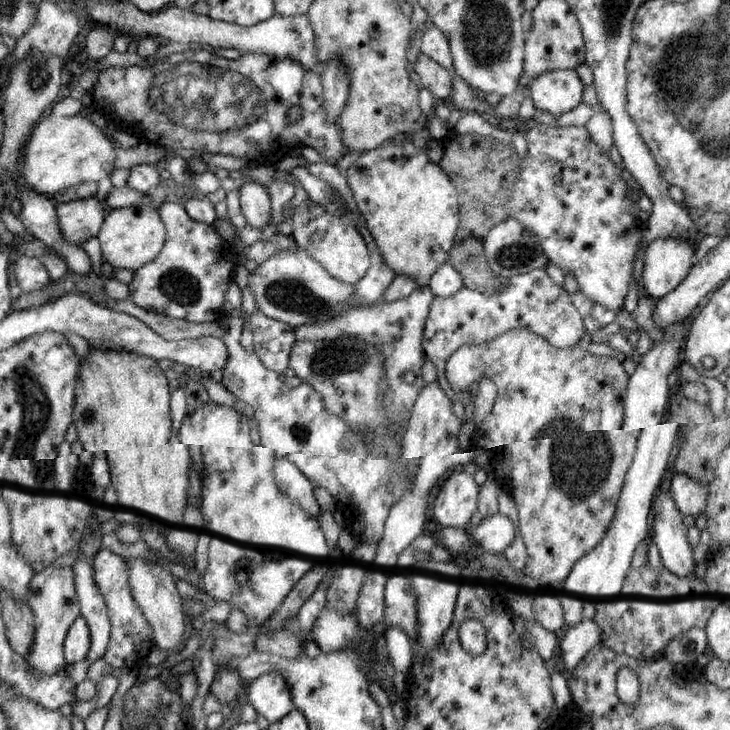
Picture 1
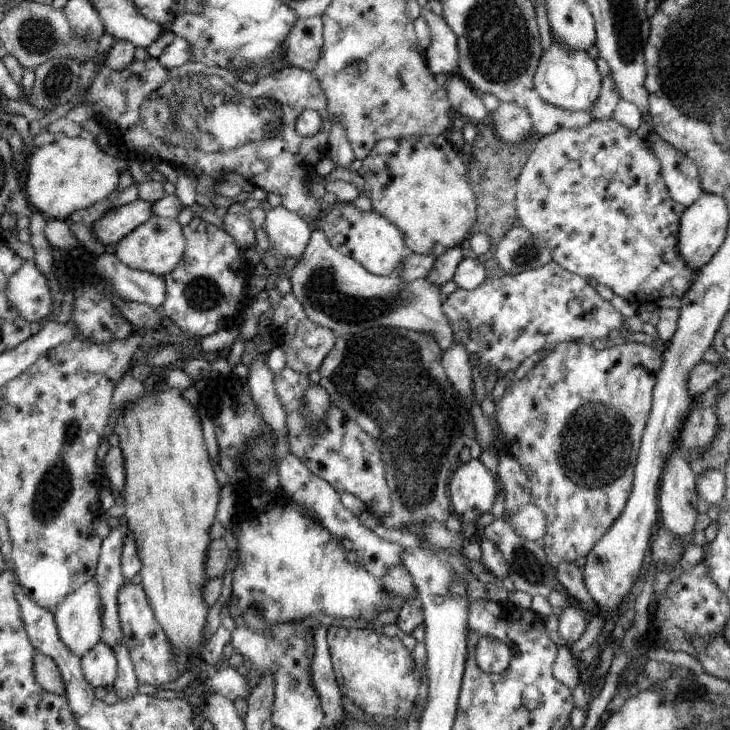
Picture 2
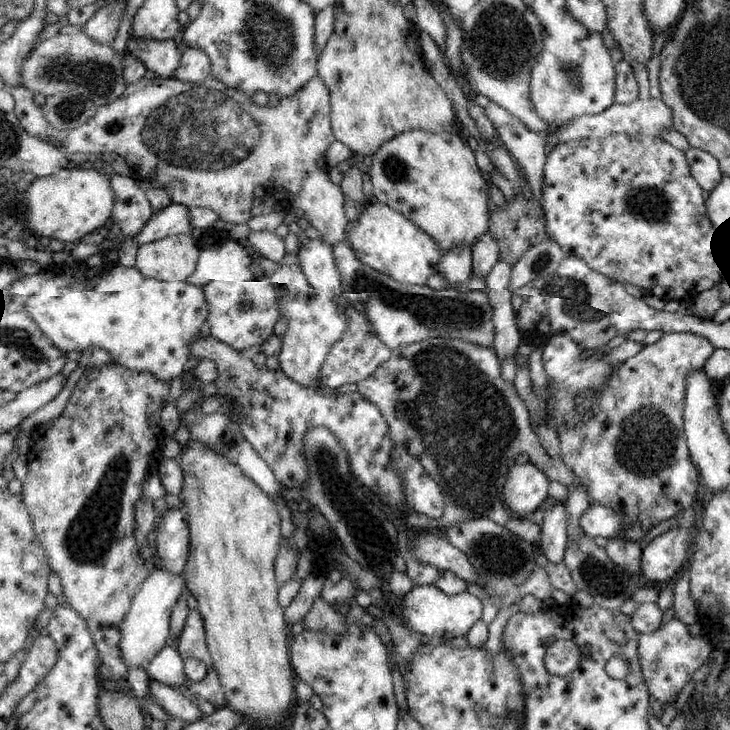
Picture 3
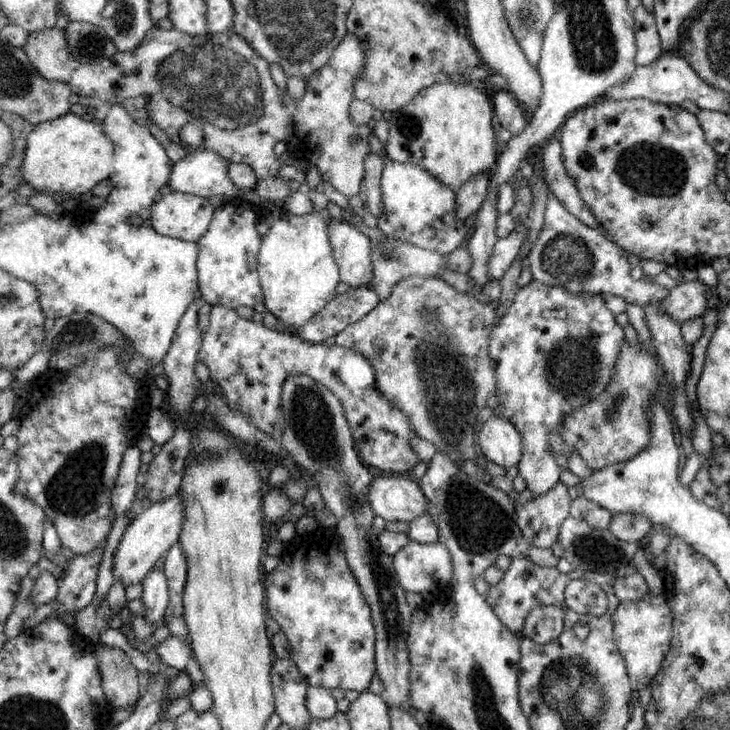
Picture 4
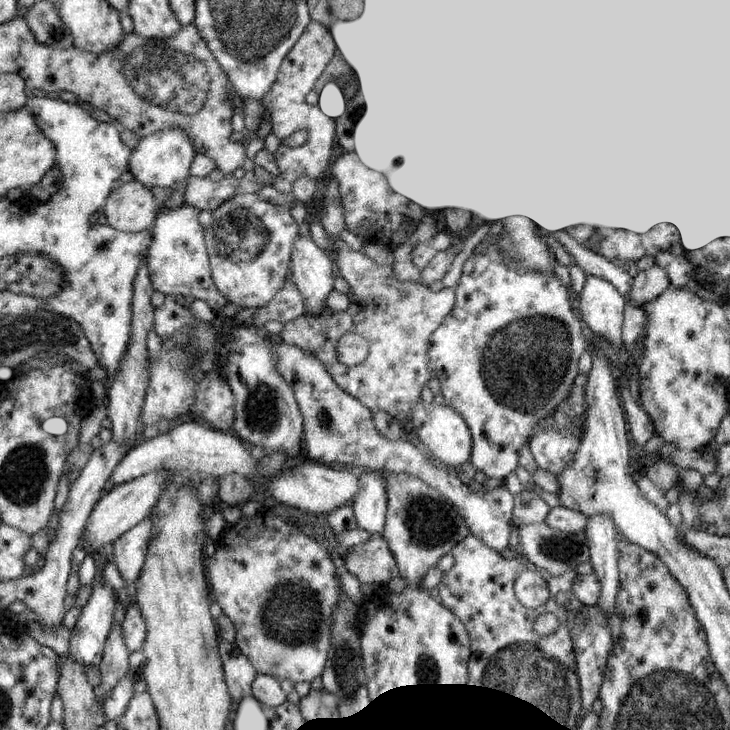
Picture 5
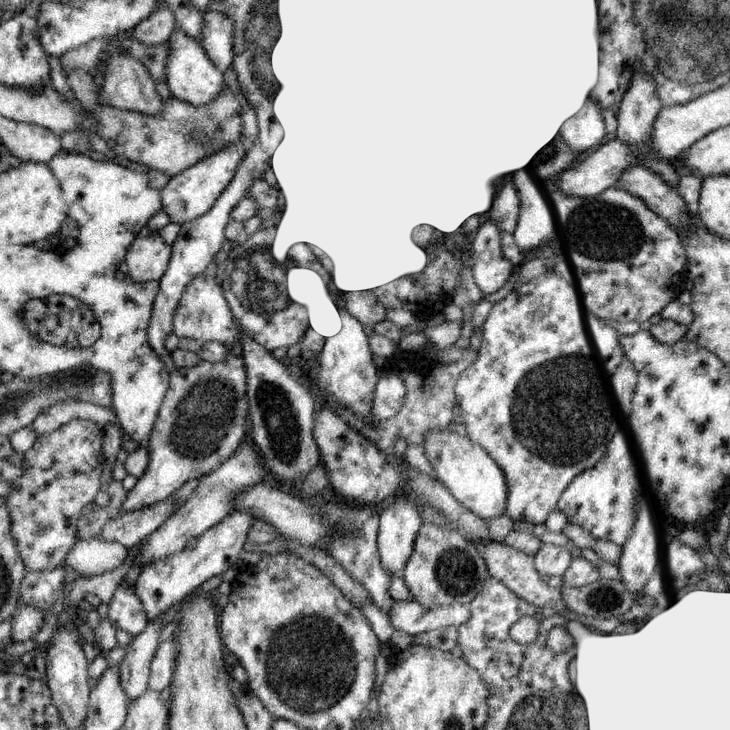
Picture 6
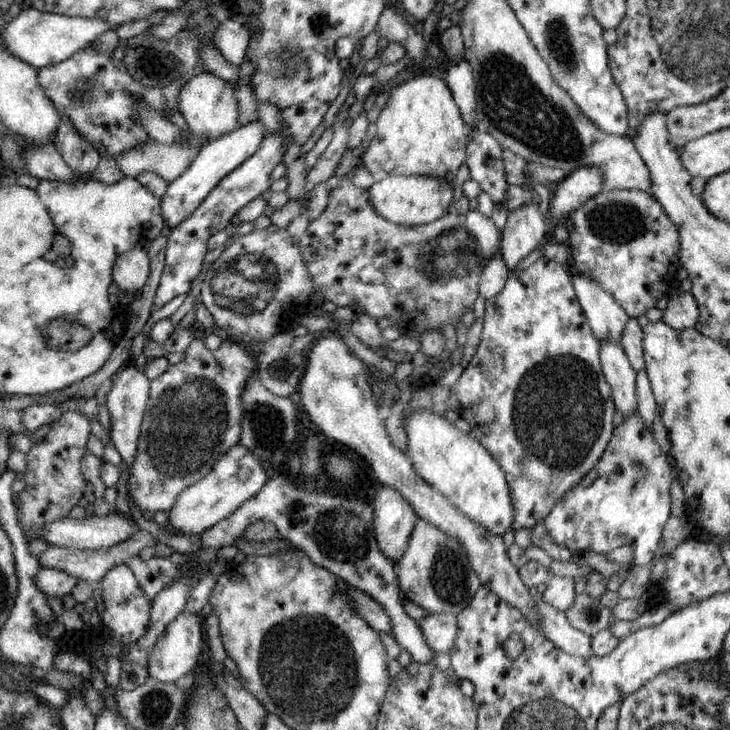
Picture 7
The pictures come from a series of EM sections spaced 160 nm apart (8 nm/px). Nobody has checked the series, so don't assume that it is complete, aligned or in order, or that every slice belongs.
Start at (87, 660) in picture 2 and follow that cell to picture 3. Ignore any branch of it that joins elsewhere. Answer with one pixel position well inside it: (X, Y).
(164, 696)

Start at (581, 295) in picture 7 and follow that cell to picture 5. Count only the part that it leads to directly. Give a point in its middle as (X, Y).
(601, 305)

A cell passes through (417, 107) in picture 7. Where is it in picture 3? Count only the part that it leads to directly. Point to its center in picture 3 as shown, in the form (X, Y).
(435, 182)

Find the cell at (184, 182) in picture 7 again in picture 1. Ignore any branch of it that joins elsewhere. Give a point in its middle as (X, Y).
(78, 220)

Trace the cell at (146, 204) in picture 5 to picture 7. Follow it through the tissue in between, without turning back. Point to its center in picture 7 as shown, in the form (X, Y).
(131, 270)

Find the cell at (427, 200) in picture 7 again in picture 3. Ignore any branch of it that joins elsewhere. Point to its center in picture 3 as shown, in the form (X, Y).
(386, 240)

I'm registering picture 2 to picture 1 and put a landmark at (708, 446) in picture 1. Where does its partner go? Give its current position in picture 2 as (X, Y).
(718, 427)

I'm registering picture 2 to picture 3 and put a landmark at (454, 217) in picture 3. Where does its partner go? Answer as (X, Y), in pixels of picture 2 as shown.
(433, 213)

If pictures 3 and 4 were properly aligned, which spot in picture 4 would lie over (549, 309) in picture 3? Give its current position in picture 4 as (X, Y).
(528, 263)

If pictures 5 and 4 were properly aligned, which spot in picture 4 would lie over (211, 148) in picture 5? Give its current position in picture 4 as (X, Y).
(259, 159)

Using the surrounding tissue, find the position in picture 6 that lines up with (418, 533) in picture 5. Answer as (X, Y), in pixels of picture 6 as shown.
(441, 581)

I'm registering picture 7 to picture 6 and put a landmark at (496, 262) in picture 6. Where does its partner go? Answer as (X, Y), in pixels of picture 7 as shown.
(493, 255)

